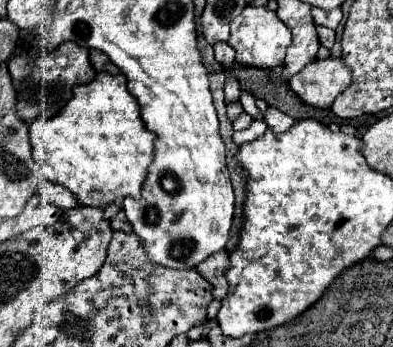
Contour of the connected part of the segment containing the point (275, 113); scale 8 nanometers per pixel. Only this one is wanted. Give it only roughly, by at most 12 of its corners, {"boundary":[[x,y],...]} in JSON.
{"boundary":[[269,107],[265,123],[269,129],[281,133],[295,121],[279,109]]}

